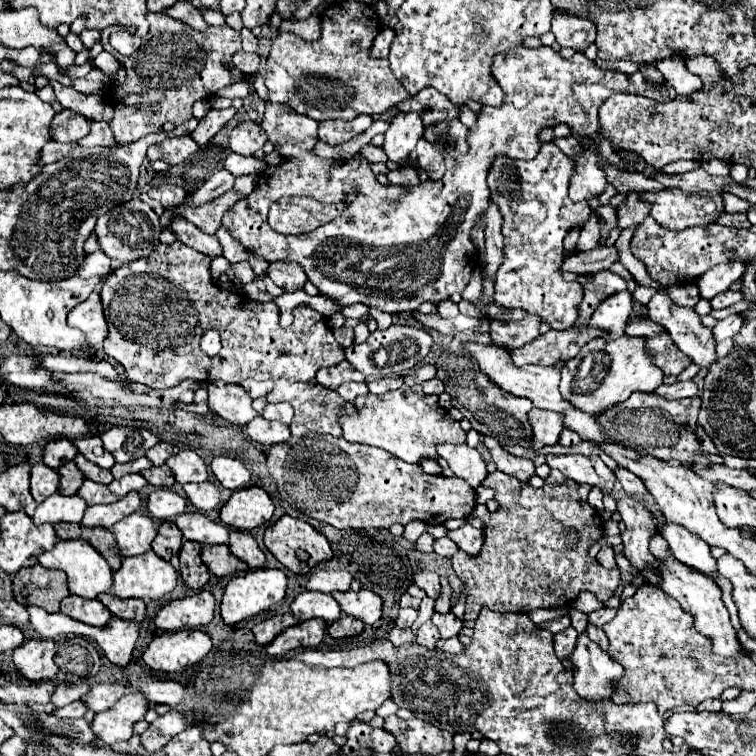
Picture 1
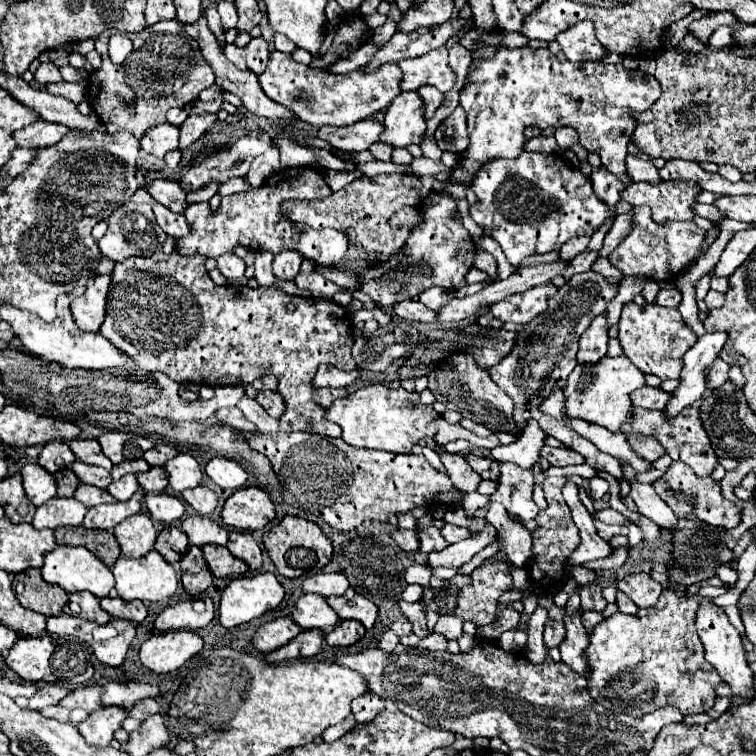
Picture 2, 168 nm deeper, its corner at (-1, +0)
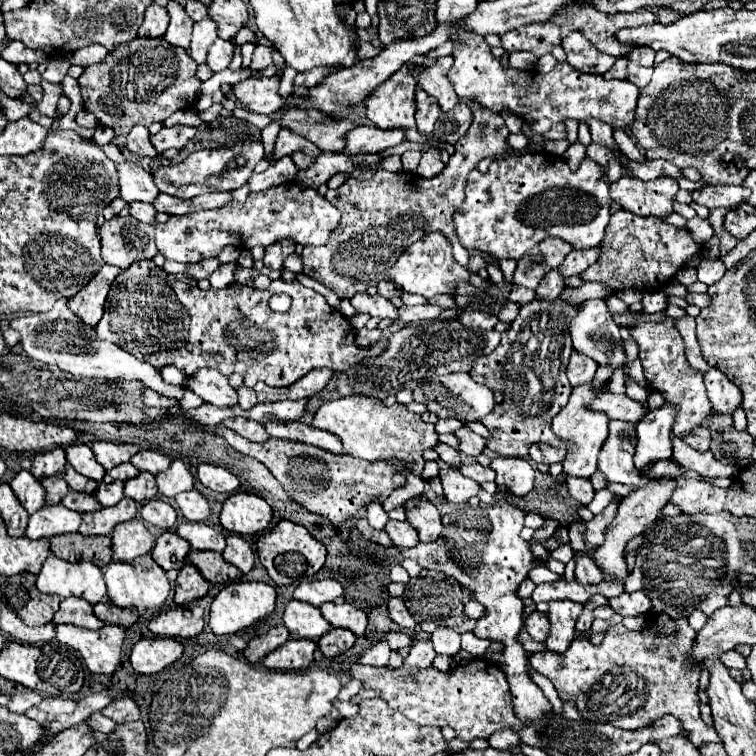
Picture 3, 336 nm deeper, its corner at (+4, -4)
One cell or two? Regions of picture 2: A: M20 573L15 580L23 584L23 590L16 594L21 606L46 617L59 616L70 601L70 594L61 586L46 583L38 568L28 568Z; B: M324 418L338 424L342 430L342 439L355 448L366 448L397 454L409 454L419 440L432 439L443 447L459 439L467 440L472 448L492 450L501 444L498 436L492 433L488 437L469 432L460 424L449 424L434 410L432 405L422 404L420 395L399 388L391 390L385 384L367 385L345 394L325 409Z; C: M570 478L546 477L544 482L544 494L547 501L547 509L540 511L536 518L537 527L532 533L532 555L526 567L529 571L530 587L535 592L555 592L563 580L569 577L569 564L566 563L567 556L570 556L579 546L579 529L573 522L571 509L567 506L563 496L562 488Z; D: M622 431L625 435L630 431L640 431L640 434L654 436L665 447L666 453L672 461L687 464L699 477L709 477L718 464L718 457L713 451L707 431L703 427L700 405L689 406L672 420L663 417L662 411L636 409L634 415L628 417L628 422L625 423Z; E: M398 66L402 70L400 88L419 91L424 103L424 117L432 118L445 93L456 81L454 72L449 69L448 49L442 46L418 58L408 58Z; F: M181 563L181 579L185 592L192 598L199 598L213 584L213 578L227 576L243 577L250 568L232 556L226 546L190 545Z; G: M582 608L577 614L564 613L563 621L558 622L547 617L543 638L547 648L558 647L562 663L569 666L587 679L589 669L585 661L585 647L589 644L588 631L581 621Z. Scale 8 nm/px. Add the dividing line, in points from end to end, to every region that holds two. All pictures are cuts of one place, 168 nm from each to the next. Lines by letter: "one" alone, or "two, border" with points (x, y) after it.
A: one
B: one
C: one
D: one
E: two, border (418, 90), (422, 85), (427, 84), (436, 87), (444, 94)
F: two, border (201, 547), (203, 559), (213, 576)
G: two, border (562, 622), (565, 633), (558, 647)

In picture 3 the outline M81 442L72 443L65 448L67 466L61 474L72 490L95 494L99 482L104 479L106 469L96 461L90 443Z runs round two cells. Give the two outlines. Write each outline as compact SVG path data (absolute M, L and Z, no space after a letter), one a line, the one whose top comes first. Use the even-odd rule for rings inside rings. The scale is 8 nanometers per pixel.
M81 442L72 443L65 448L67 465L72 466L73 470L83 474L86 478L90 478L92 481L103 481L106 469L96 461L90 443L81 444Z
M67 465L61 474L64 476L64 481L67 482L72 490L80 493L95 494L96 489L98 488L99 482L84 477L83 474L73 470L70 465Z

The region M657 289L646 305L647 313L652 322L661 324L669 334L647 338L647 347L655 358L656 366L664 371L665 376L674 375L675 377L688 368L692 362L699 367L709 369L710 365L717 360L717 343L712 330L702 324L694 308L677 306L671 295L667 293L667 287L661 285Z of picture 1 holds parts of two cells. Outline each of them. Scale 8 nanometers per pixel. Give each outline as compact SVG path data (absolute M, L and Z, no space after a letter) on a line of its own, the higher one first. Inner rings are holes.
M657 287L656 293L652 296L650 302L647 303L649 319L654 323L661 324L663 328L668 330L670 338L684 352L692 362L697 366L709 369L710 365L717 360L716 342L712 330L700 321L698 314L694 308L677 306L677 303L672 300L671 295L667 293L667 287Z
M669 334L647 338L647 347L655 358L656 366L664 371L665 376L677 377L692 363L692 360L676 346Z

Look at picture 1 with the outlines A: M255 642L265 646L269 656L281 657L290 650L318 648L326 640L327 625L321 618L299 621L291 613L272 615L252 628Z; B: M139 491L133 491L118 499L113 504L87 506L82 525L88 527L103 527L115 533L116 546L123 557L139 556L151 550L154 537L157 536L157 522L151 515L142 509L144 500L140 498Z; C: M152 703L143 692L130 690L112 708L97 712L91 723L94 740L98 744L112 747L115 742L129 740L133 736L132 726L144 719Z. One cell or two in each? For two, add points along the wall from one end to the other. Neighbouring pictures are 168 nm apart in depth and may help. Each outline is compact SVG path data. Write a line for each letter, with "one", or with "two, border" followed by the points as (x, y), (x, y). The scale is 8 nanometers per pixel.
A: two, border (298, 620), (295, 624), (280, 632), (265, 647)
B: two, border (142, 509), (123, 517), (111, 529)
C: one

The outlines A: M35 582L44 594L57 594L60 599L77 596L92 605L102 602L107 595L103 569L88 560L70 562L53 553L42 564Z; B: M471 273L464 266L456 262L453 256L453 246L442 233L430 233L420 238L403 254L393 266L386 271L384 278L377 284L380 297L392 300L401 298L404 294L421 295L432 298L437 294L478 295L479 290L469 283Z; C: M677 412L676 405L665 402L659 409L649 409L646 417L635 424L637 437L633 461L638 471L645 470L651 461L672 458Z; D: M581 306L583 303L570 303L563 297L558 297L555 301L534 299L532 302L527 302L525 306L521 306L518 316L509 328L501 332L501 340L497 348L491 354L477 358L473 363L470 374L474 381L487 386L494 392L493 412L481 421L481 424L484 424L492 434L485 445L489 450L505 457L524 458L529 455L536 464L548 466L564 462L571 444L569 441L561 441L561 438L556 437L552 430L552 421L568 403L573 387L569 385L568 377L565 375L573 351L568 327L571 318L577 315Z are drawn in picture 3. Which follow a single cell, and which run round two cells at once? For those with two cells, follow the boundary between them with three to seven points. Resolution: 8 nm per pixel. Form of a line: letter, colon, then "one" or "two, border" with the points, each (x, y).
A: one
B: one
C: one
D: two, border (567, 449), (545, 442), (536, 442), (528, 448), (528, 454)

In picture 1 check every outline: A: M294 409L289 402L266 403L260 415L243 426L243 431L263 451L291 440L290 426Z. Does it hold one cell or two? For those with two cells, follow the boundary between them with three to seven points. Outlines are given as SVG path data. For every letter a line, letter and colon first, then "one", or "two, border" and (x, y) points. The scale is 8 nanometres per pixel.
A: two, border (260, 415), (268, 420), (282, 421), (288, 427)

